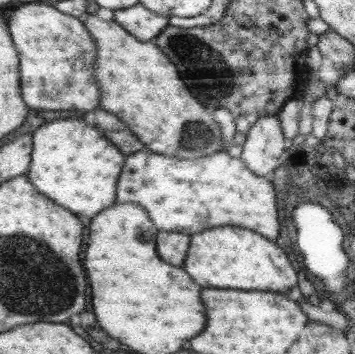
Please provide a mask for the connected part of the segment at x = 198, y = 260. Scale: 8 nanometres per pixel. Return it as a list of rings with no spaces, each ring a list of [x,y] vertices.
[[[241,226],[211,228],[207,233],[195,235],[195,241],[191,241],[191,257],[187,257],[183,269],[187,269],[187,273],[191,273],[191,277],[195,277],[203,287],[279,292],[293,301],[305,300],[297,287],[297,275],[283,249],[270,238]]]

